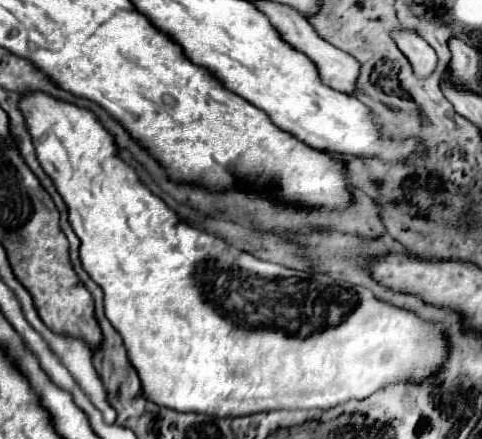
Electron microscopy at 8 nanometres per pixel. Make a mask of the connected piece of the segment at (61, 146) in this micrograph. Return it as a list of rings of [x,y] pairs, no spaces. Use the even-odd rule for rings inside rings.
[[[26,94],[20,102],[20,108],[26,116],[28,130],[36,148],[36,156],[44,172],[54,180],[56,190],[64,198],[68,210],[70,210],[70,224],[80,238],[80,260],[84,270],[90,274],[90,278],[104,290],[104,310],[106,318],[112,322],[112,326],[118,330],[118,334],[124,340],[124,346],[128,350],[128,358],[132,366],[136,368],[144,396],[156,402],[158,406],[166,406],[178,412],[200,412],[210,416],[248,416],[256,412],[268,412],[268,410],[332,410],[340,404],[346,404],[350,400],[366,400],[378,390],[386,390],[398,382],[410,382],[410,384],[422,384],[442,372],[442,366],[448,362],[452,348],[446,334],[446,328],[442,322],[428,322],[424,318],[418,318],[416,314],[398,308],[394,304],[382,302],[376,296],[372,296],[370,290],[360,286],[344,286],[336,282],[334,278],[326,274],[308,274],[290,270],[278,264],[270,264],[264,260],[254,258],[248,252],[236,250],[224,240],[218,240],[216,236],[210,236],[206,232],[200,232],[184,222],[178,220],[176,212],[172,212],[158,196],[154,196],[136,176],[136,172],[126,166],[116,156],[116,144],[114,138],[102,128],[102,124],[96,120],[96,116],[90,110],[78,108],[68,102],[60,102],[50,98],[48,94]]]

